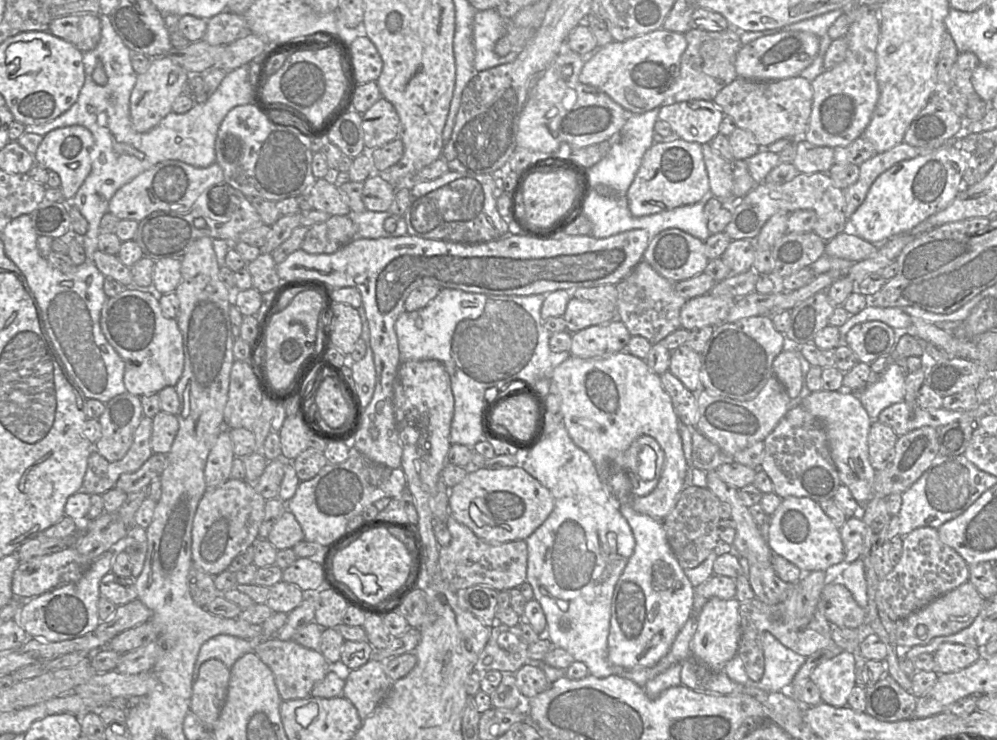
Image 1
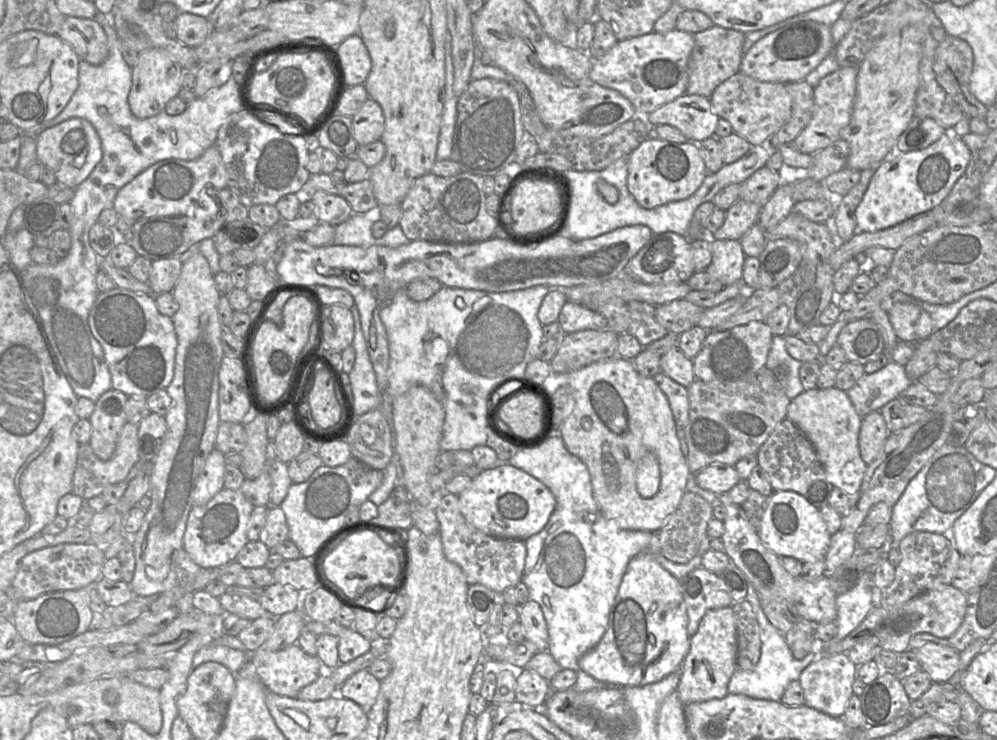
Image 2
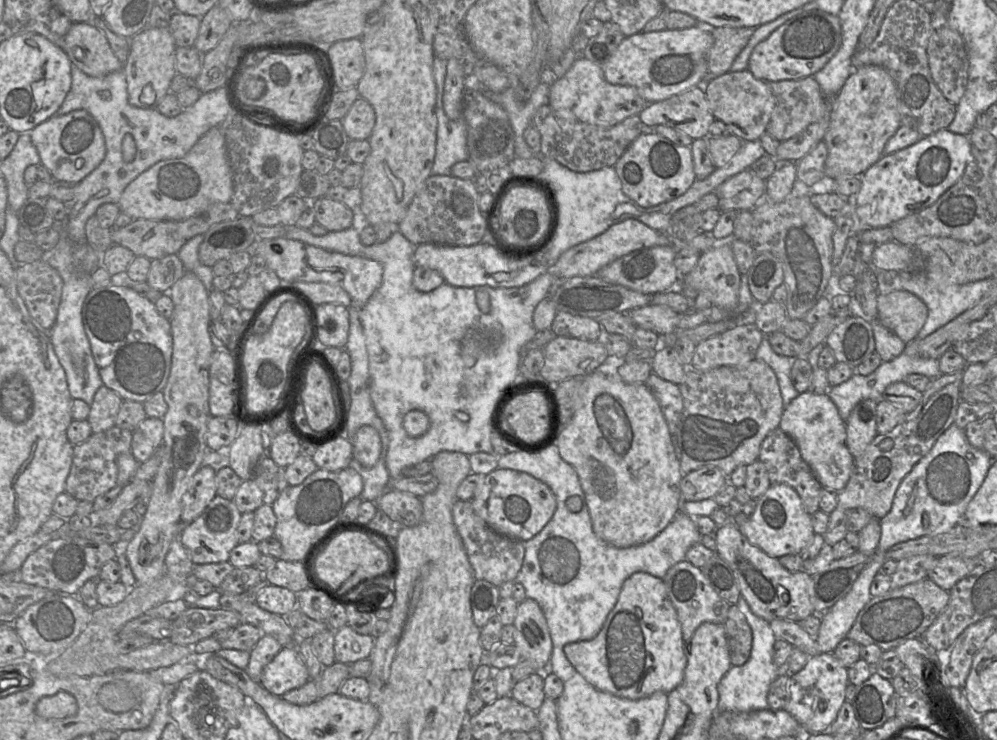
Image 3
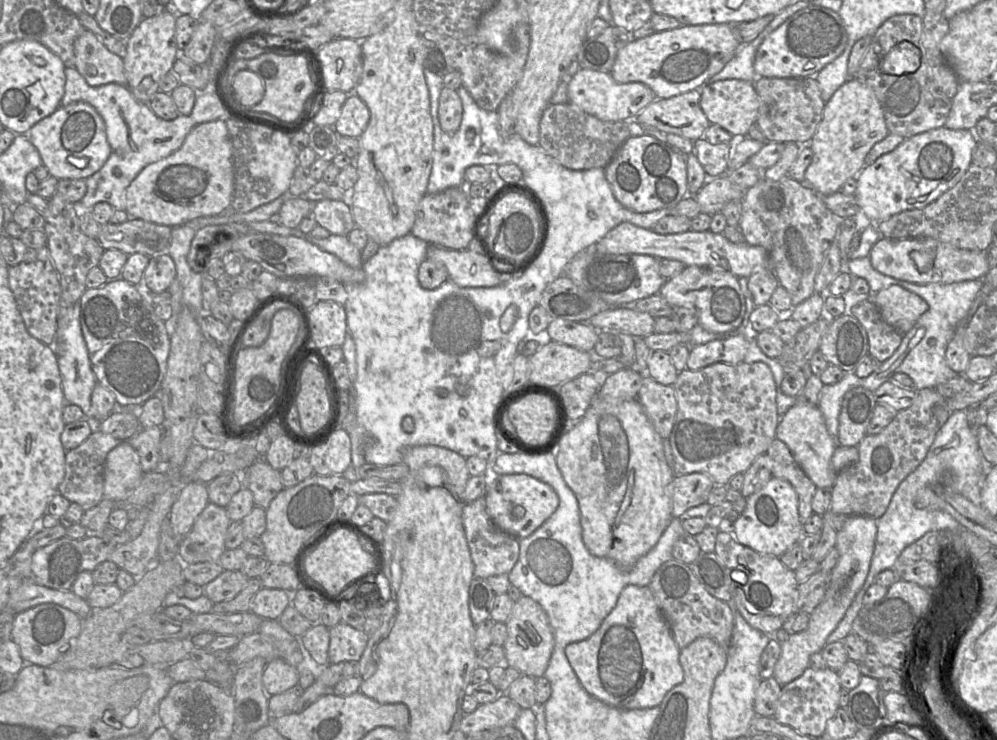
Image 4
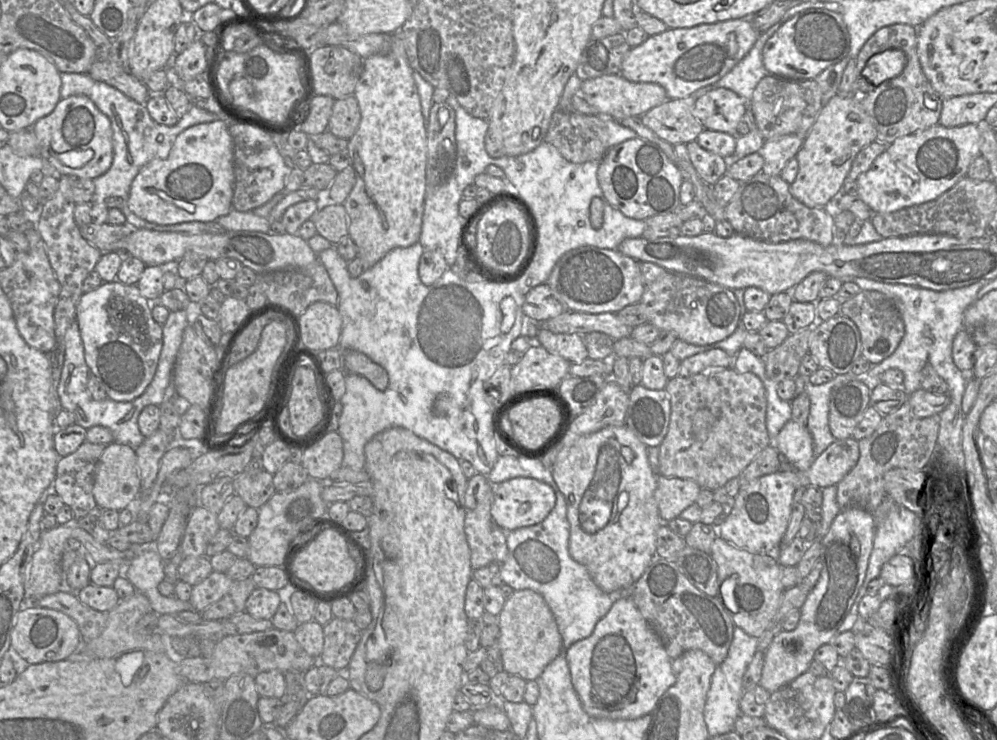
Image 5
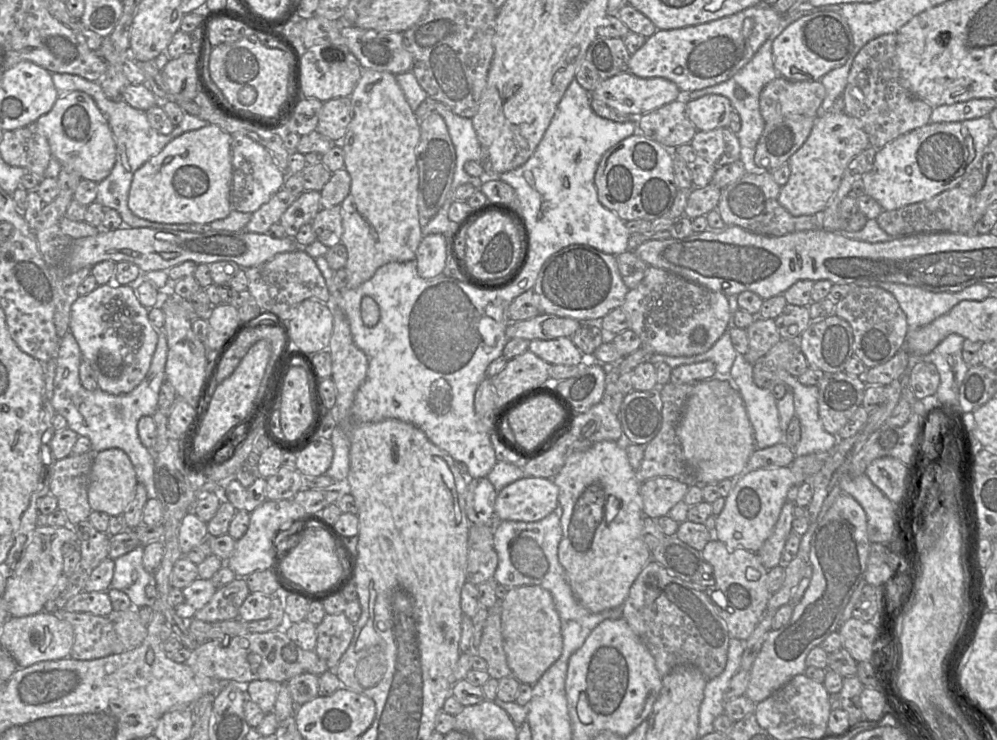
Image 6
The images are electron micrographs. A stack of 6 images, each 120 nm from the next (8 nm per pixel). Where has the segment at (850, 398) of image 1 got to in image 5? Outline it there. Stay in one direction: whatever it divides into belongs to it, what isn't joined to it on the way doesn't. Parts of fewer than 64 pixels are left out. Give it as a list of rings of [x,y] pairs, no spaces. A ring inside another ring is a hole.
[[[792,419],[784,425],[777,437],[771,440],[771,445],[775,446],[787,461],[800,471],[808,470],[815,459],[813,439],[807,426]]]

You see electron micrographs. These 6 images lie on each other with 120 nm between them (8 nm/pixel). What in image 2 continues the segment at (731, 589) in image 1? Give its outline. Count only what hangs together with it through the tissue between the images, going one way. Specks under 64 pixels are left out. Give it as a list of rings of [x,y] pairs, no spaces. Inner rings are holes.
[[[704,567],[690,571],[679,582],[687,610],[689,636],[697,632],[701,619],[708,611],[733,604],[723,580]]]

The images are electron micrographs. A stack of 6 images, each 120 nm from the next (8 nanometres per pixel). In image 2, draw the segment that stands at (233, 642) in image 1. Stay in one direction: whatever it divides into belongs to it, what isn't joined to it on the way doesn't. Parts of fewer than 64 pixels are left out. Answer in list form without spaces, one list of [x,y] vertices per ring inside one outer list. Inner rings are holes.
[[[210,643],[196,653],[191,672],[195,671],[203,663],[217,662],[224,665],[232,673],[237,674],[248,660],[249,655],[243,651]]]

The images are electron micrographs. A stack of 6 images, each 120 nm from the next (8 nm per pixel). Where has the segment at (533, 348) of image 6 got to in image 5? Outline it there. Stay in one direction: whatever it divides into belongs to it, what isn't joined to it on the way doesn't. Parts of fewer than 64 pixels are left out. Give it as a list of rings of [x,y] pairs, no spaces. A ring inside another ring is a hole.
[[[540,328],[537,340],[548,352],[559,355],[571,363],[581,363],[588,358],[582,335],[553,333]]]

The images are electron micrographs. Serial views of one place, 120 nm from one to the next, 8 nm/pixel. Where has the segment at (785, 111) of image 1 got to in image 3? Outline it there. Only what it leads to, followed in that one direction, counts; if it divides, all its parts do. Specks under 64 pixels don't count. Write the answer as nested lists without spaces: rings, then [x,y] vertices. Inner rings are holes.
[[[729,71],[711,80],[705,87],[705,95],[710,112],[716,120],[728,126],[731,134],[743,141],[757,141],[764,133],[767,133],[766,129],[775,106],[775,98],[769,84],[756,79],[750,71]]]

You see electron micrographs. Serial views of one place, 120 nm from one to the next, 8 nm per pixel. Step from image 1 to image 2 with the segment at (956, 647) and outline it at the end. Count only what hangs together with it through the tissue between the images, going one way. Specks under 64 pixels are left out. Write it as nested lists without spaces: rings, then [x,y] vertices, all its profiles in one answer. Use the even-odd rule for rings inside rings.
[[[929,642],[913,651],[933,683],[948,682],[959,669],[961,651],[953,647]]]

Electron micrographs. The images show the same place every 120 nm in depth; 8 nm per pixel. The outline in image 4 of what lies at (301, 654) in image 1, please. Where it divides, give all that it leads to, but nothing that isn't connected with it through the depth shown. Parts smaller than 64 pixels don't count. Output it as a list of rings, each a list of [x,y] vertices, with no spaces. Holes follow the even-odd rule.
[[[278,657],[268,661],[262,681],[265,692],[268,696],[272,696],[292,688],[299,688],[299,673],[296,667]]]

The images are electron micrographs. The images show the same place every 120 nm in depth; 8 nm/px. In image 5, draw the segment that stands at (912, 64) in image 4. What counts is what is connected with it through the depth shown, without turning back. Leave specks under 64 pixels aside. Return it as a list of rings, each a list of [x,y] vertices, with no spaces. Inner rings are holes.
[[[889,49],[872,56],[863,69],[863,76],[874,86],[899,76],[907,64],[900,49]]]

